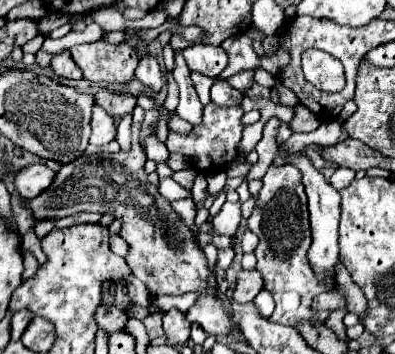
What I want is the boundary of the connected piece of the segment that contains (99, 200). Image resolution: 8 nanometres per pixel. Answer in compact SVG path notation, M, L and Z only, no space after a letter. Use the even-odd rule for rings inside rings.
M141 146L131 148L131 152L117 152L117 154L109 154L109 152L87 152L83 156L79 156L77 160L65 164L59 172L57 178L53 180L53 186L49 186L49 190L45 190L43 194L39 194L33 200L23 200L23 204L39 218L65 218L77 212L113 212L115 216L123 218L123 228L119 230L119 236L129 244L129 256L125 258L127 264L131 266L133 274L151 290L151 294L159 296L159 294L185 294L185 292L201 292L201 296L197 298L195 306L191 308L191 322L197 322L207 334L227 334L231 330L229 324L229 314L223 306L223 302L217 298L217 290L205 290L207 282L205 278L209 276L209 268L207 268L207 258L205 254L197 254L199 248L197 246L179 246L179 218L177 214L171 210L169 202L157 192L155 186L149 184L147 180L147 172L143 168L145 164L145 154L141 150Z

